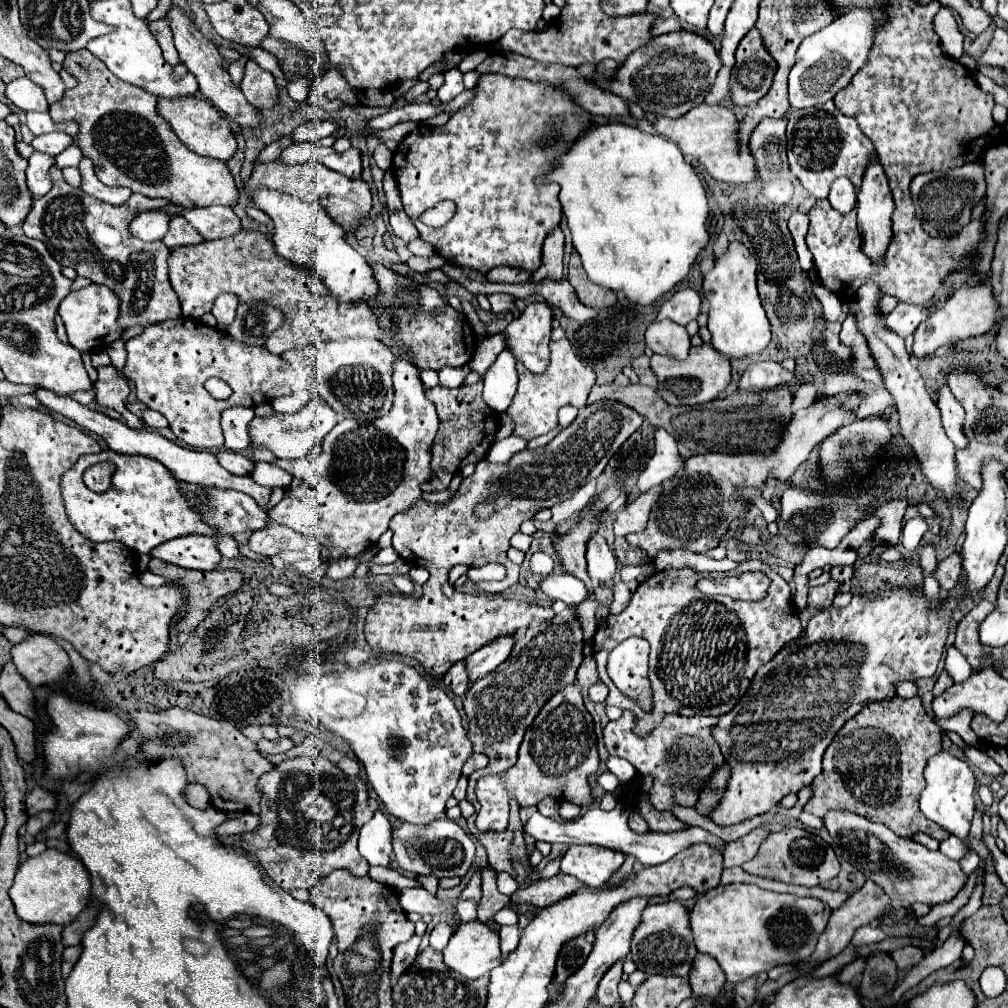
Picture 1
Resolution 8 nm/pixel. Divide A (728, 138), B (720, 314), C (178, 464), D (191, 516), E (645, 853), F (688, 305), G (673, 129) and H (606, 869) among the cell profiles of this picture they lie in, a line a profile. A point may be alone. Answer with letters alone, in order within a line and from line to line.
A G
B
C
D
E
F
H

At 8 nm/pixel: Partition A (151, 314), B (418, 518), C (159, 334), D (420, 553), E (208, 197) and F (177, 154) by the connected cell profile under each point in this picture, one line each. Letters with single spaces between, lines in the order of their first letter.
A
B D
C
E F

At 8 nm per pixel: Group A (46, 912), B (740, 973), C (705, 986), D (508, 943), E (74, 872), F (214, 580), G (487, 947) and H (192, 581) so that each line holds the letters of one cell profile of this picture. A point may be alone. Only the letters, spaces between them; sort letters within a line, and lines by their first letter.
A E
B
C
D
F H
G

